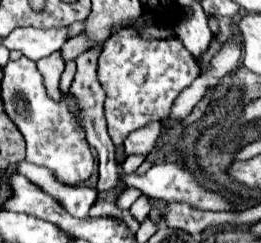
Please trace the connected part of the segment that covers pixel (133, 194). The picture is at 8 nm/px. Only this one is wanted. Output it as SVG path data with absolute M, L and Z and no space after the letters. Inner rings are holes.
M127 187L127 190L119 196L119 200L117 200L117 206L119 208L125 208L125 210L129 210L131 208L131 204L137 200L141 196L141 192L137 190L137 188Z

